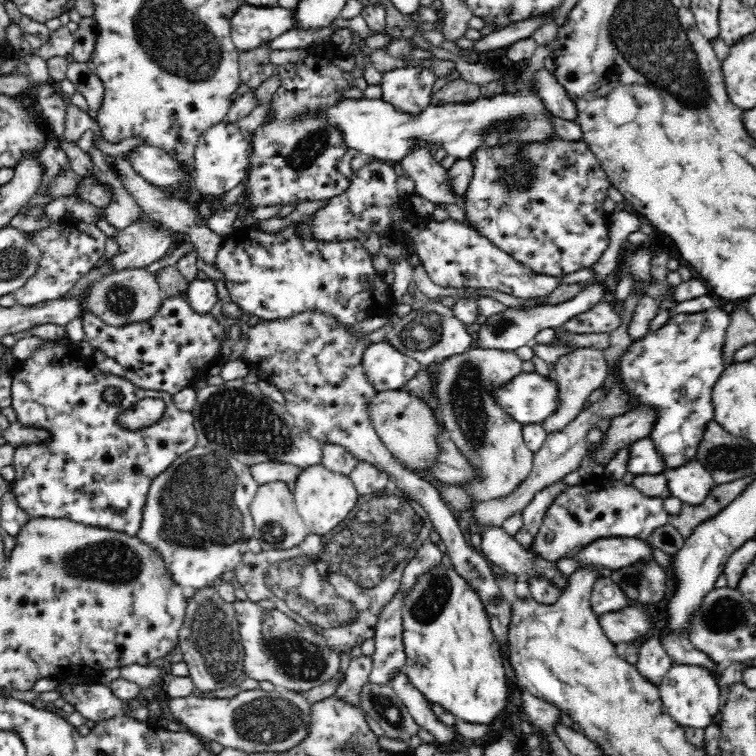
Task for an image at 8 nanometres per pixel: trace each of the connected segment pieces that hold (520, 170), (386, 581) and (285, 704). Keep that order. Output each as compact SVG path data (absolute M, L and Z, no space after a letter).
M554 135L549 139L532 141L531 143L530 141L525 143L522 141L518 144L516 141L508 141L504 146L489 147L488 145L482 145L472 153L469 161L472 167L472 180L470 180L470 186L468 186L464 194L463 203L461 204L462 212L464 212L462 223L474 229L480 236L487 238L494 246L497 246L506 254L509 254L515 262L529 268L536 274L562 277L581 268L593 267L600 260L600 256L604 254L604 250L610 244L609 230L611 222L609 219L611 213L604 209L604 202L608 198L607 192L611 183L608 181L606 171L598 162L597 156L589 149L583 139L570 141Z
M377 494L370 496L359 495L352 513L337 528L334 528L331 533L322 536L310 533L306 536L304 542L301 542L297 547L289 549L288 551L262 550L258 553L252 553L252 551L249 550L232 571L239 585L245 590L248 600L257 603L259 600L268 598L268 600L274 601L276 610L283 612L298 624L310 627L316 632L322 633L330 646L338 652L344 652L344 649L351 646L361 646L366 639L375 636L378 615L384 610L385 606L390 604L390 600L398 593L406 563L414 556L416 549L422 545L424 541L428 540L432 528L433 525L431 524L428 514L424 511L424 508L409 496L396 496L396 494L381 494L380 496Z
M251 689L224 698L195 697L168 699L165 708L170 719L180 721L185 729L207 742L217 742L226 748L240 749L249 754L286 752L298 746L308 736L312 713L304 694L288 689L266 691Z

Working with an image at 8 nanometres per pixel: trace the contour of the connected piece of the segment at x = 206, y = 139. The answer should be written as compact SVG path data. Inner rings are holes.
M226 120L207 128L198 139L195 148L193 170L195 173L197 188L194 191L196 198L205 195L224 195L228 190L240 184L246 176L246 166L250 164L251 142L248 142L244 134L235 123Z

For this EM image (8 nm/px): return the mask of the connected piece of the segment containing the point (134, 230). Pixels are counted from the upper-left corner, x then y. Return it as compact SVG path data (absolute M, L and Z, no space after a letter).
M96 212L94 225L104 234L115 237L119 253L112 258L115 269L144 268L162 259L168 248L176 244L176 231L162 223L142 218L124 230L113 230L105 215Z

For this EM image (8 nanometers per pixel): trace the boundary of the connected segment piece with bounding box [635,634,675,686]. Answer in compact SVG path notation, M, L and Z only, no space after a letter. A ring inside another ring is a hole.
M653 634L649 635L639 652L636 668L642 676L657 686L668 669L675 664L673 659L664 650L659 638Z

